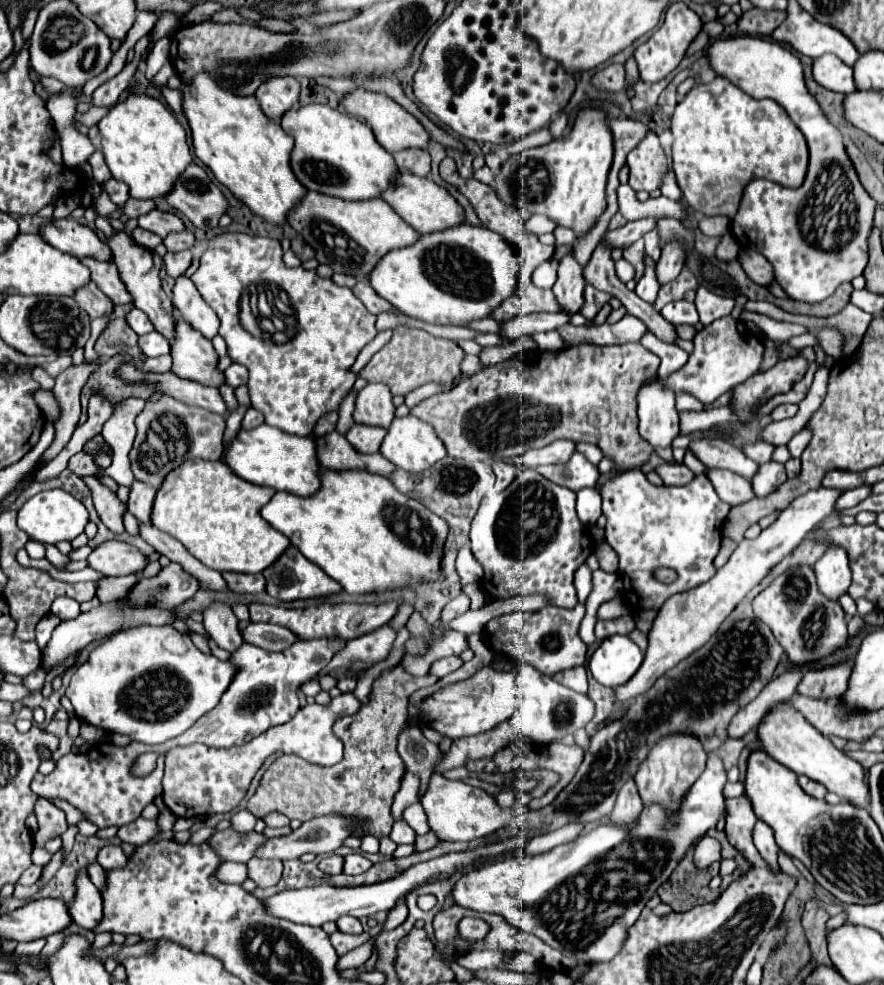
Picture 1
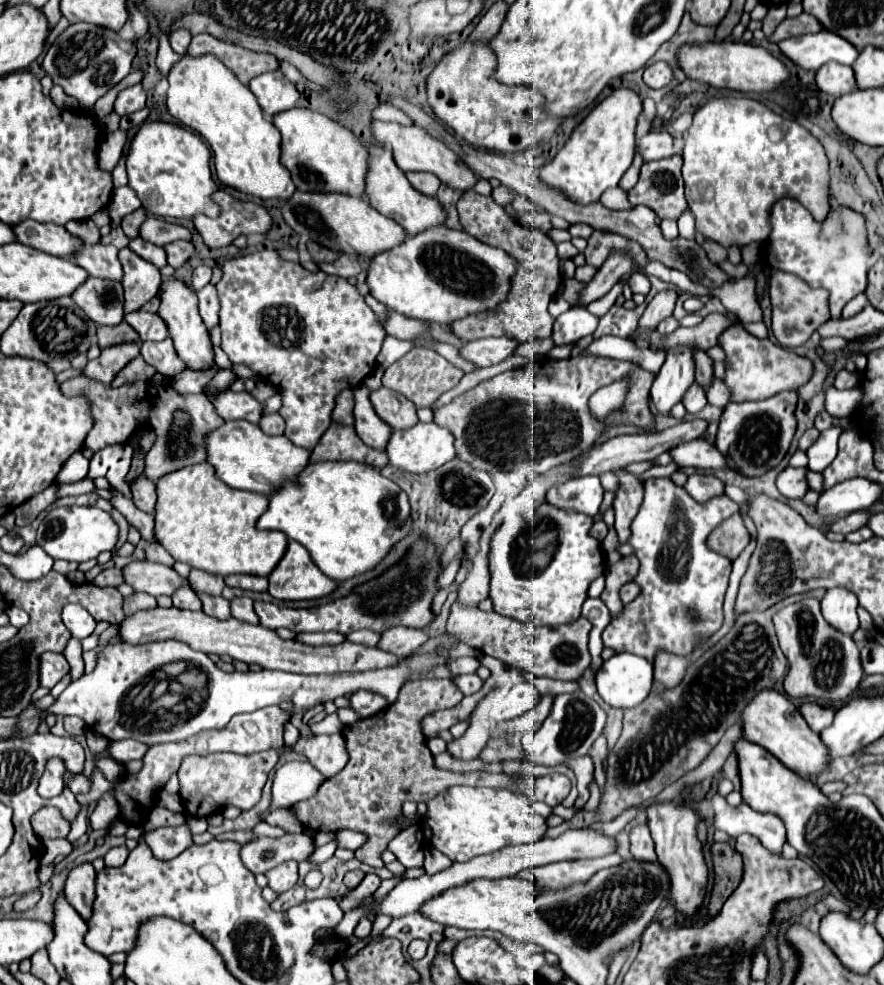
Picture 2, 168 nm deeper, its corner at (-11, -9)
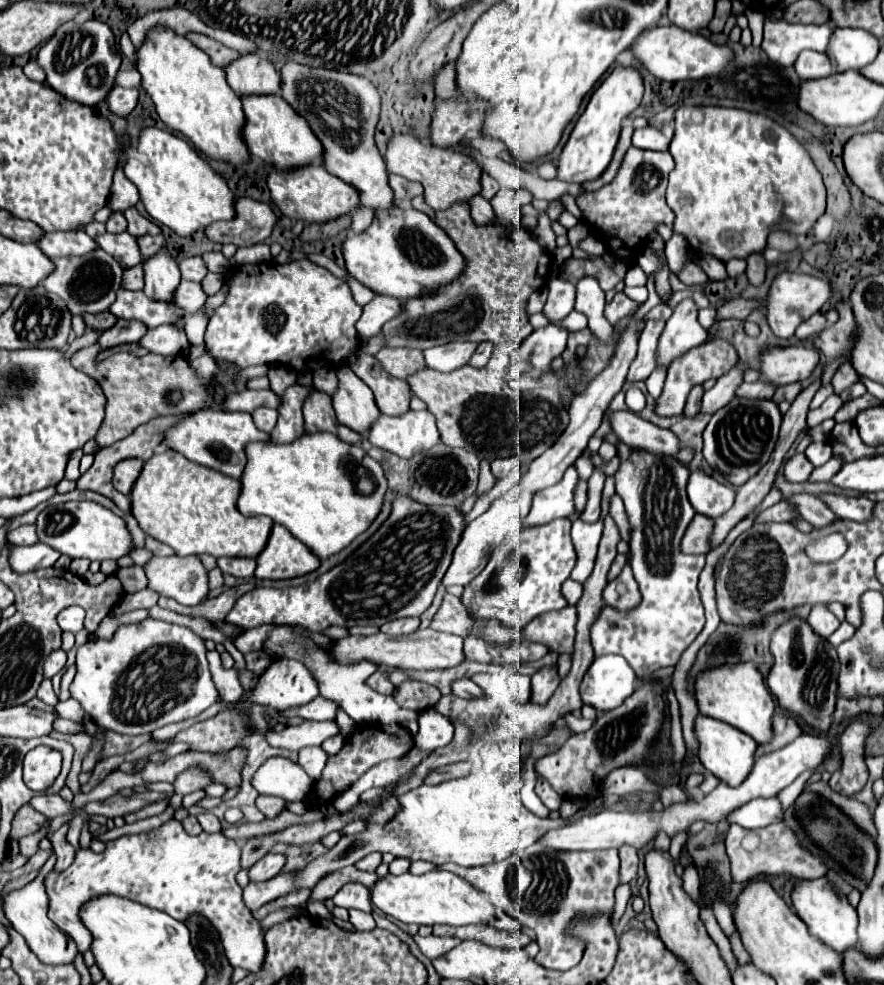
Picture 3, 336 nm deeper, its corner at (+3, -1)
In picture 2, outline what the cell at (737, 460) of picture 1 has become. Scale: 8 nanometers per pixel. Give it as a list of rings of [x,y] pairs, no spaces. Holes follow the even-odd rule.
[[[696,438],[692,442],[682,442],[680,446],[672,450],[672,458],[678,462],[678,466],[694,466],[694,468],[704,468],[704,470],[728,468],[724,454],[714,444],[702,438]]]

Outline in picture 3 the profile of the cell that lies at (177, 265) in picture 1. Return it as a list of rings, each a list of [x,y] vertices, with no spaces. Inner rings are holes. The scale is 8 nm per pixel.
[[[194,256],[194,258],[186,258],[180,262],[180,272],[184,280],[202,282],[202,278],[208,274],[208,268],[200,256]]]

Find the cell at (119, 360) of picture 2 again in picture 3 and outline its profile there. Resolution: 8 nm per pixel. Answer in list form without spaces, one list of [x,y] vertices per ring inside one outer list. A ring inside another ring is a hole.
[[[118,318],[118,322],[102,332],[100,336],[100,346],[102,348],[110,348],[110,346],[118,346],[118,344],[130,344],[130,342],[138,342],[144,334],[146,334],[146,326],[138,320],[124,320],[124,318]]]

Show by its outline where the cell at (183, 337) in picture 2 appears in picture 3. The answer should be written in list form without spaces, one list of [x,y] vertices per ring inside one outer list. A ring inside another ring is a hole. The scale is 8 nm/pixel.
[[[162,248],[158,254],[142,262],[142,270],[146,282],[144,292],[154,300],[172,302],[174,290],[180,282],[180,270],[174,256],[166,248]]]

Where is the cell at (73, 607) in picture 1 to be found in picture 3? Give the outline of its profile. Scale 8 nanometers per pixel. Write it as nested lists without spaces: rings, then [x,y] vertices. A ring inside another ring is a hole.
[[[70,606],[58,614],[58,624],[62,630],[78,634],[84,628],[84,610],[78,606]]]

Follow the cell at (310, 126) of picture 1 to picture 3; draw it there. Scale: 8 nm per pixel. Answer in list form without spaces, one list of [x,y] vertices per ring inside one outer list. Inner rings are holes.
[[[250,94],[242,96],[244,104],[244,126],[242,126],[242,140],[248,146],[250,154],[274,164],[278,170],[292,170],[298,166],[306,166],[322,156],[322,144],[306,126],[306,120],[298,116],[290,104],[282,96],[272,94]]]

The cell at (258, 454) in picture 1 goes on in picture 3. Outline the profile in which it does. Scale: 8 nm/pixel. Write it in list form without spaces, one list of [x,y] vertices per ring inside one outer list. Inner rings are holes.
[[[206,408],[198,410],[192,414],[186,414],[176,426],[168,428],[164,432],[162,444],[168,446],[174,452],[180,452],[192,462],[198,462],[206,468],[218,470],[226,476],[240,478],[244,472],[246,456],[244,456],[244,444],[248,442],[258,442],[258,440],[268,440],[270,436],[258,430],[252,422],[252,416],[248,412],[228,412],[220,408]]]

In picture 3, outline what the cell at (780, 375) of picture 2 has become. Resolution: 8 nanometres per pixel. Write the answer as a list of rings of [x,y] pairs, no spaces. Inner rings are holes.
[[[814,346],[770,348],[762,356],[760,380],[766,380],[774,386],[802,382],[812,376],[818,362],[820,362],[820,350]]]

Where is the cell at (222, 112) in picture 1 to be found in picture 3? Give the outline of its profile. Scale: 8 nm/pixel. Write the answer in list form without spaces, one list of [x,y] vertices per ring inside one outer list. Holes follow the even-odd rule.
[[[154,26],[136,50],[136,68],[142,76],[142,88],[150,94],[160,120],[168,128],[182,132],[212,158],[222,158],[232,166],[248,160],[248,150],[240,136],[244,122],[240,96],[226,84],[224,70],[214,66],[188,38],[168,26]]]

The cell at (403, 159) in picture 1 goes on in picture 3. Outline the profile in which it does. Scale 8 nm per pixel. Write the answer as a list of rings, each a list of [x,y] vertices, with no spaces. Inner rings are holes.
[[[390,174],[390,188],[394,192],[394,204],[398,206],[408,204],[414,196],[422,194],[422,186],[418,186],[418,182],[410,182],[396,174]]]

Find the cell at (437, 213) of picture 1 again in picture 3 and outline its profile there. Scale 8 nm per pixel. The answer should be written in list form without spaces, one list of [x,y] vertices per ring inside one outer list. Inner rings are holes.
[[[286,62],[280,70],[280,78],[280,96],[308,120],[308,126],[322,142],[324,168],[346,184],[358,188],[362,206],[372,210],[394,206],[394,192],[388,186],[386,164],[374,142],[374,130],[380,114],[380,94],[376,86],[362,76],[310,68],[296,62]]]

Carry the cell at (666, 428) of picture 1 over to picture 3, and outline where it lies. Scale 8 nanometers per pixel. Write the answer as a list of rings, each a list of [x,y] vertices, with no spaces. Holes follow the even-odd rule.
[[[684,298],[676,308],[658,344],[658,366],[670,366],[670,362],[694,346],[706,340],[708,332],[698,322],[698,306],[692,298]]]

